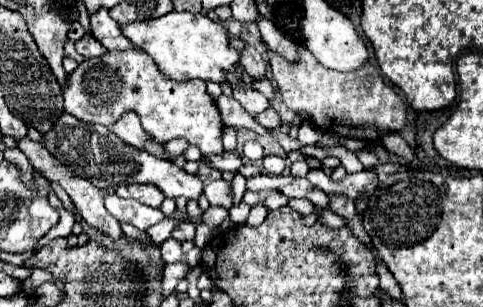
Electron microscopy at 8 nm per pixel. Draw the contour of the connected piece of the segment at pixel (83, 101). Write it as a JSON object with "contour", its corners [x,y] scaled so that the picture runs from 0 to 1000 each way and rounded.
{"contour":[[[294,163],[265,169],[219,169],[211,189],[174,195],[149,241],[141,241],[141,274],[133,287],[133,358],[170,397],[228,410],[257,365],[277,358],[290,378],[298,423],[327,463],[348,463],[356,450],[385,450],[393,469],[410,476],[418,502],[460,502],[460,384],[447,332],[427,300],[422,261],[352,261],[327,228],[319,195]]]}

